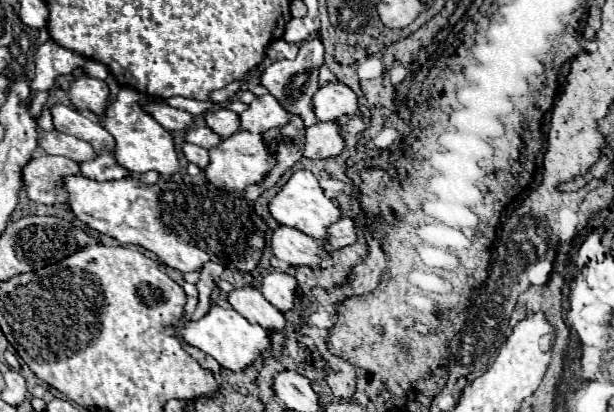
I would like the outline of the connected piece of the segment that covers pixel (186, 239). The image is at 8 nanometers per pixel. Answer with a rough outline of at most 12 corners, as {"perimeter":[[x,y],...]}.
{"perimeter":[[63,176],[65,208],[175,270],[251,272],[267,224],[211,184]]}

